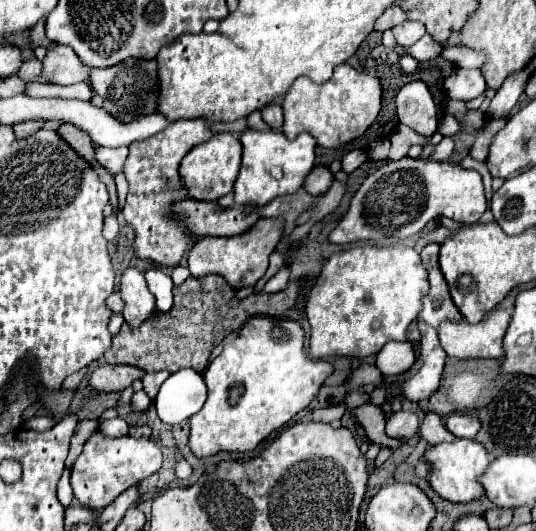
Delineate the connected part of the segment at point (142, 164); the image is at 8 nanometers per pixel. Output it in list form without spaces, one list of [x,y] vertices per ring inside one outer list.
[[[204,119],[174,121],[160,133],[144,139],[140,143],[136,141],[130,145],[130,155],[124,163],[124,175],[128,181],[128,197],[126,197],[126,205],[124,205],[122,213],[124,213],[126,221],[130,221],[130,225],[136,231],[136,239],[134,239],[136,257],[150,259],[162,267],[176,267],[178,261],[182,259],[182,255],[188,251],[192,235],[186,233],[180,227],[180,223],[170,219],[164,211],[174,201],[188,199],[188,193],[182,185],[180,173],[178,173],[180,161],[194,145],[208,141],[212,135],[214,133],[210,131],[210,123],[206,123]]]

